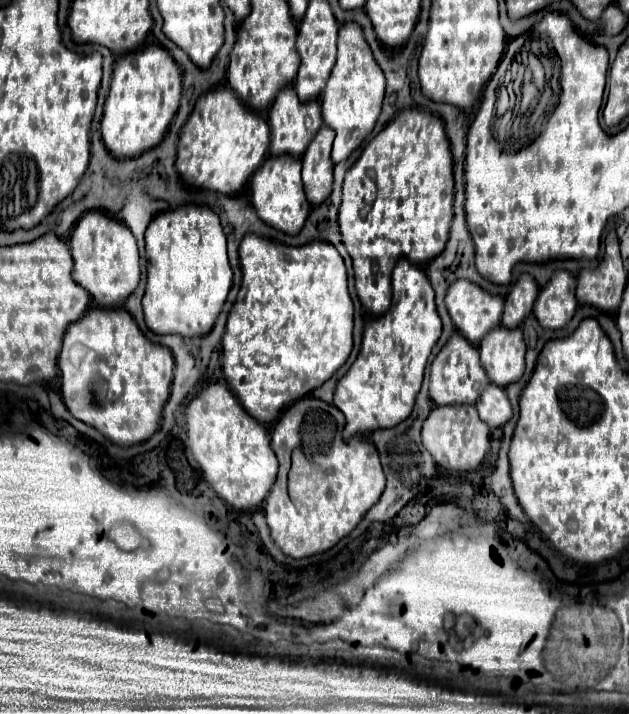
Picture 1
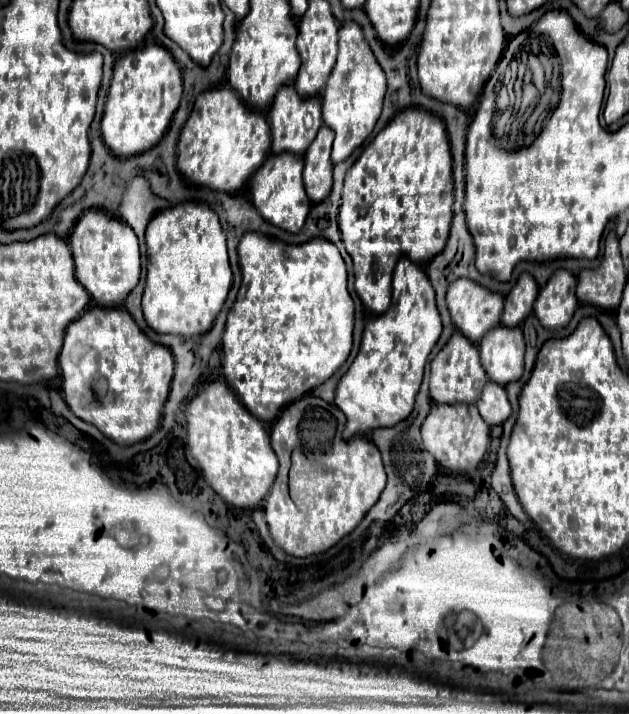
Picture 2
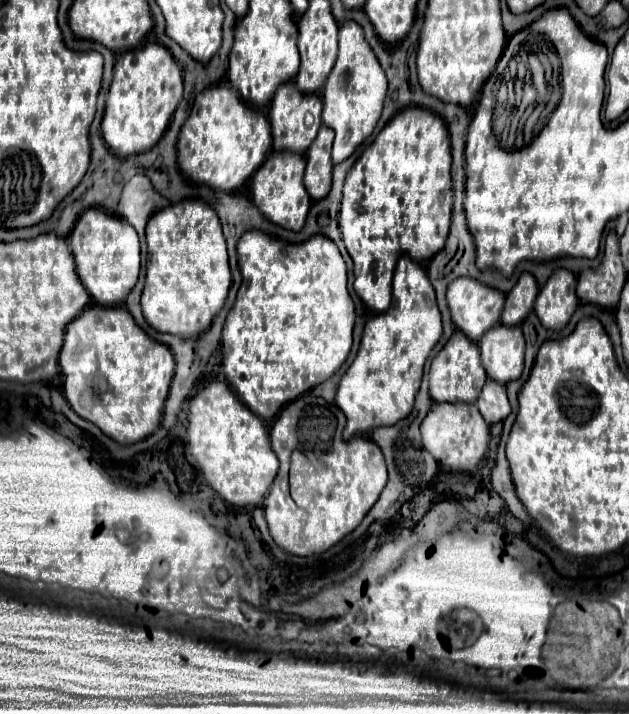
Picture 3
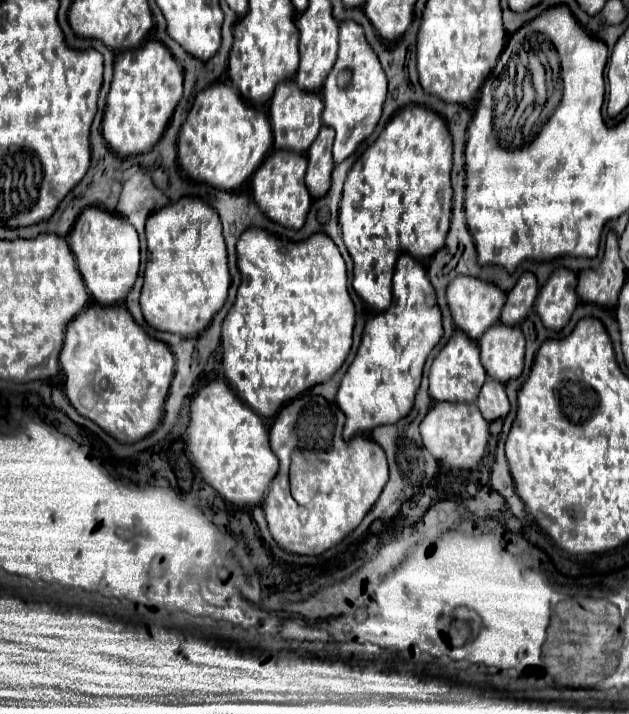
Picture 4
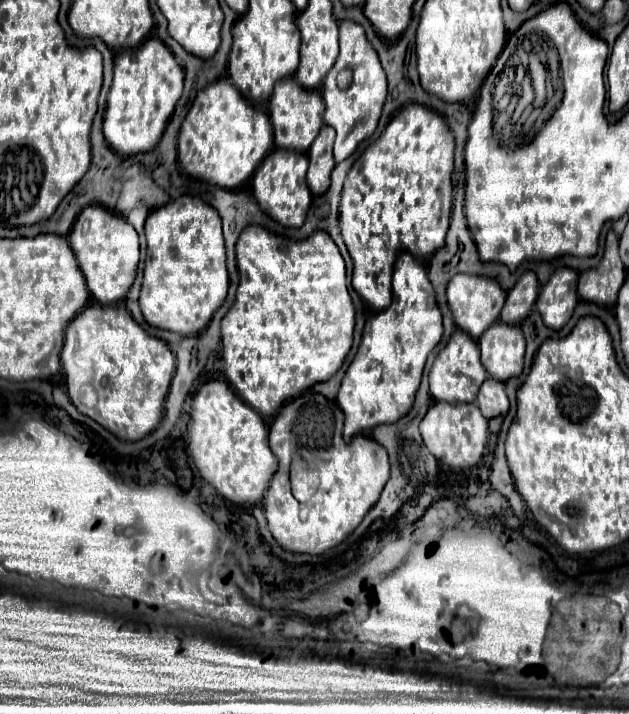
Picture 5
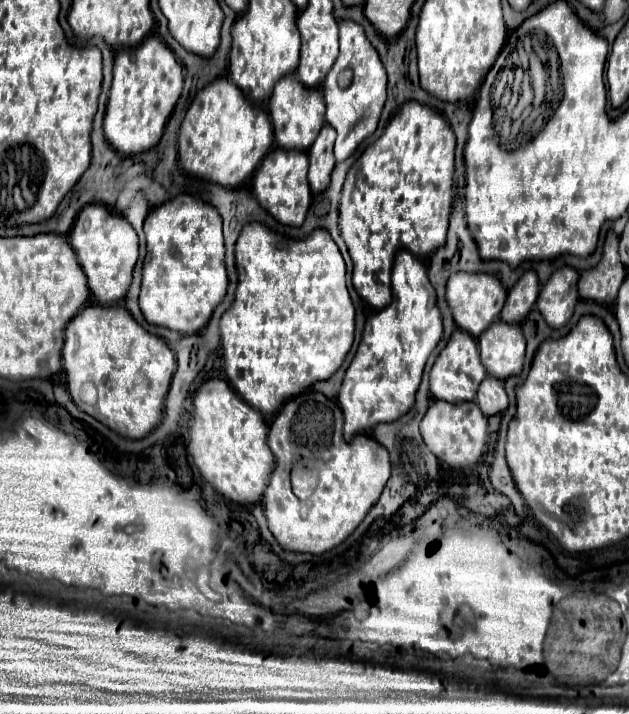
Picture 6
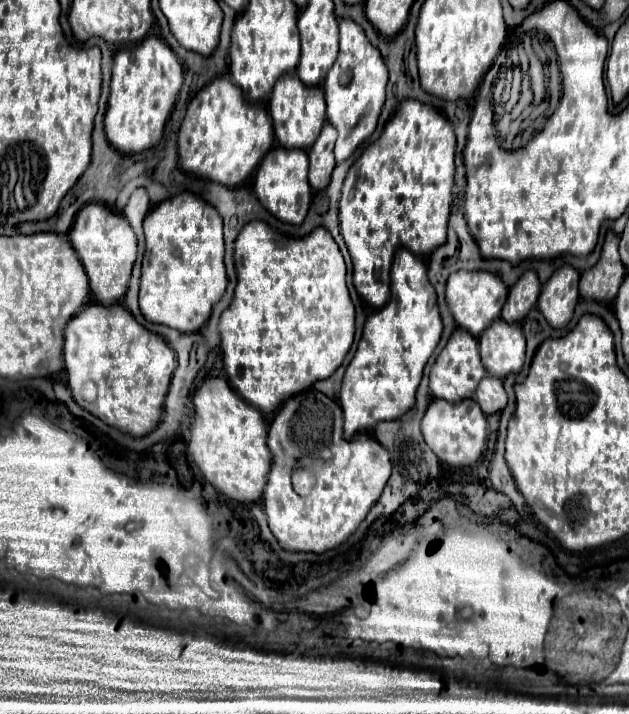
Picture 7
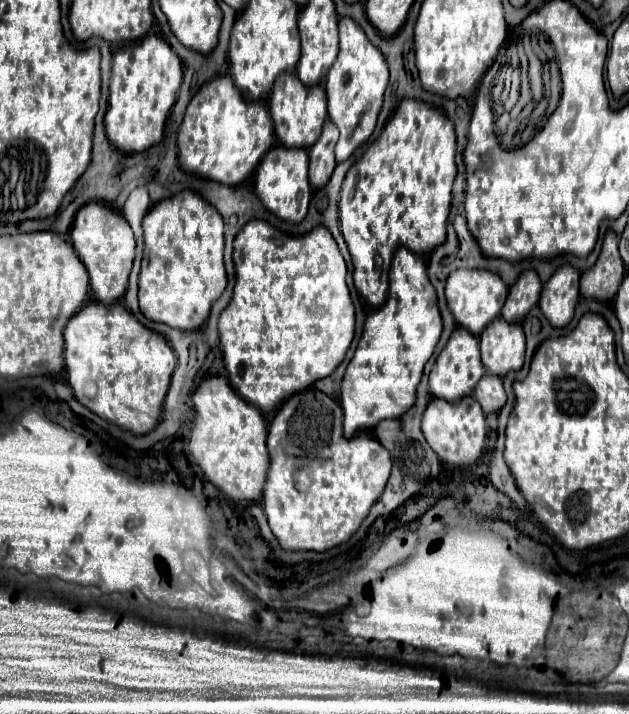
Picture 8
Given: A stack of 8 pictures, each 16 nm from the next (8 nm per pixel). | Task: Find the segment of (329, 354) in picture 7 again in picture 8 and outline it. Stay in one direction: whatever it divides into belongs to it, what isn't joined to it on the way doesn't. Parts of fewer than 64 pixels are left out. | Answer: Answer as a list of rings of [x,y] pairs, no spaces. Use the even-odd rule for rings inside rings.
[[[250,220],[248,224],[244,224],[244,228],[234,238],[234,266],[236,266],[236,286],[234,286],[234,292],[232,292],[232,300],[220,312],[220,320],[218,320],[220,346],[222,346],[222,352],[224,352],[224,364],[226,364],[228,380],[236,388],[236,392],[240,392],[240,396],[244,396],[244,400],[258,406],[262,412],[272,412],[288,396],[292,396],[292,392],[300,392],[304,388],[310,388],[316,380],[332,374],[334,368],[342,362],[346,350],[350,348],[350,342],[354,338],[354,306],[352,306],[350,290],[348,290],[348,284],[346,284],[348,268],[346,268],[346,262],[344,262],[338,246],[336,246],[332,234],[328,232],[328,228],[320,226],[320,228],[312,228],[304,236],[286,236],[286,234],[278,232],[276,228],[272,228],[268,222],[260,222],[260,220]]]

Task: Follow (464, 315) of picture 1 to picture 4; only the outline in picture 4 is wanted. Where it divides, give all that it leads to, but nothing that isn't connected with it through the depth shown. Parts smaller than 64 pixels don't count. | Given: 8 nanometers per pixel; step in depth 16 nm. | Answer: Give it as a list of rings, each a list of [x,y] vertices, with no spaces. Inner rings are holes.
[[[456,276],[456,280],[448,284],[446,298],[448,298],[448,306],[452,312],[454,324],[462,332],[466,332],[472,340],[478,340],[492,324],[500,320],[500,312],[502,312],[506,294],[494,282],[488,282],[476,276]]]

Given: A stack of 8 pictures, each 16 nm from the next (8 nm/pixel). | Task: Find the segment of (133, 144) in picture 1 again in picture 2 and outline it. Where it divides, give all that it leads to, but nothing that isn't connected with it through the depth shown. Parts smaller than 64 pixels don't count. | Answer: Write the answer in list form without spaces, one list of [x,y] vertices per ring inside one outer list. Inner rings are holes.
[[[148,44],[140,50],[120,54],[114,64],[114,78],[102,118],[102,138],[110,152],[118,158],[128,158],[154,148],[164,136],[180,98],[182,72],[164,46]]]

